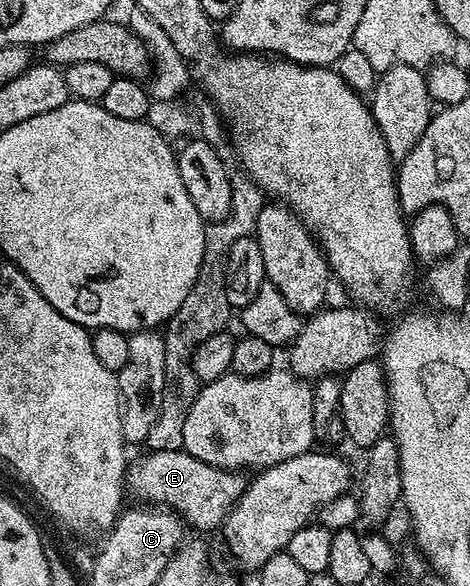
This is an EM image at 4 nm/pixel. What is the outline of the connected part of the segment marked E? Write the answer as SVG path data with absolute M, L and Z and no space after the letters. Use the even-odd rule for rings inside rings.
M186 450L148 451L126 467L126 491L144 505L159 505L179 516L190 528L212 531L223 524L232 512L232 506L242 497L246 486L245 476L238 471L224 471L206 465Z

